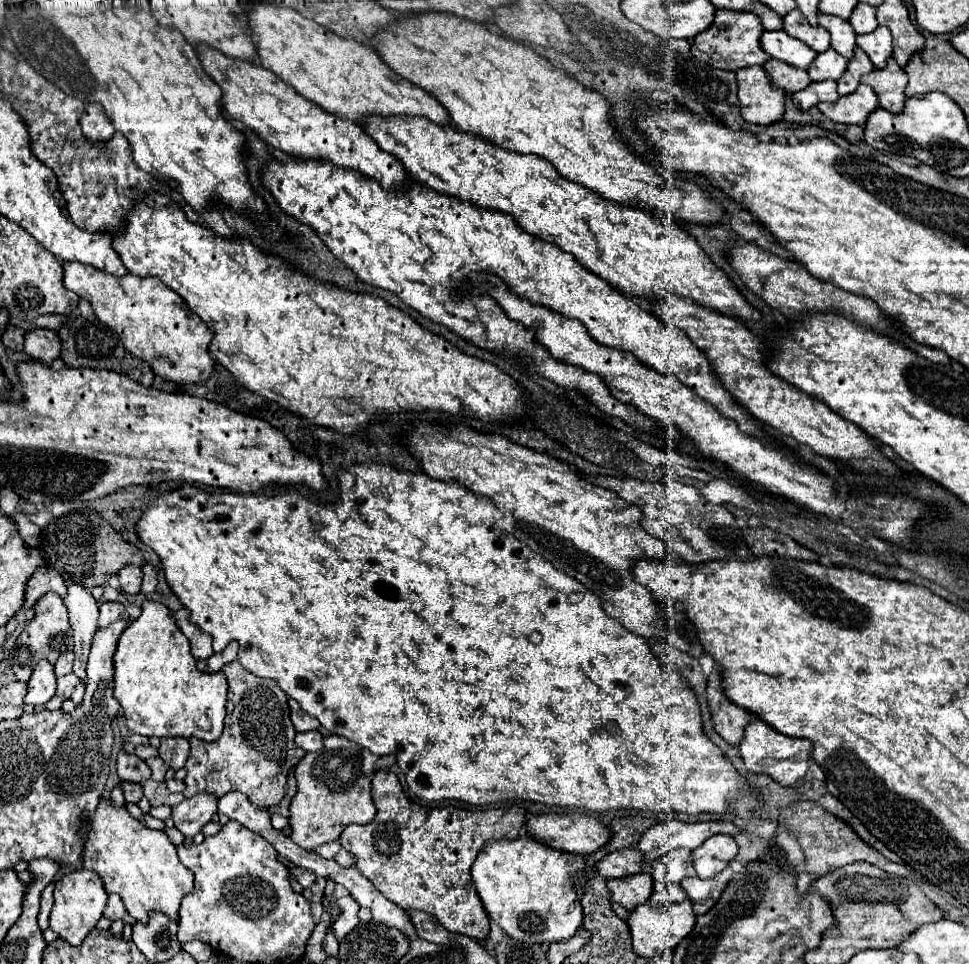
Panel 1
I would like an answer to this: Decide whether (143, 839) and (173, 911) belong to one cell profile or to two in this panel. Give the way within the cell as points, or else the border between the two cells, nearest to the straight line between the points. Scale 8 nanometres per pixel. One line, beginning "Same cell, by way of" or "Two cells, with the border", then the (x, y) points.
Same cell, by way of (153, 852), (159, 885)

